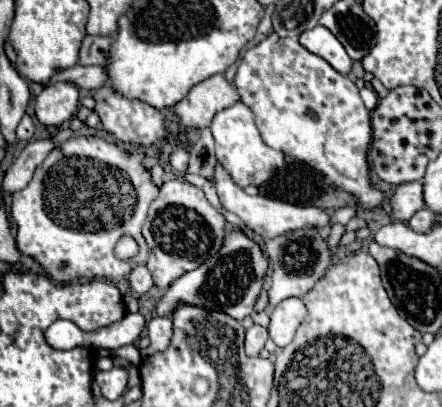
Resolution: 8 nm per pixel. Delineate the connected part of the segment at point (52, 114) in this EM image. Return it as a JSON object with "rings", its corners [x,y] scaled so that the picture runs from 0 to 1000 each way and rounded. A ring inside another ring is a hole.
{"rings":[[[161,201],[102,211],[79,246],[79,285],[102,310],[138,310],[174,275],[179,221]]]}

